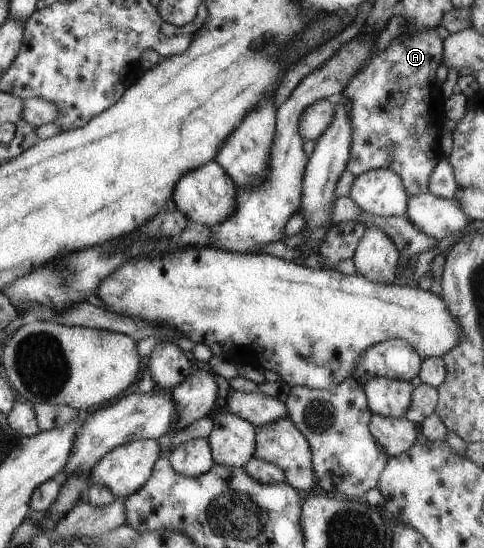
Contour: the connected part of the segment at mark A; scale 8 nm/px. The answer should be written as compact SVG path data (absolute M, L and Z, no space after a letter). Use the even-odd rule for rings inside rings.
M436 28L404 32L392 39L384 50L376 52L374 58L370 59L344 87L341 92L342 100L350 101L350 148L345 170L352 176L375 168L385 168L398 174L409 197L427 191L430 173L442 158L439 139L443 132L441 127L445 119L445 102L441 85L435 77L435 70L441 64L442 41ZM394 96L402 96L404 104L390 104Z

